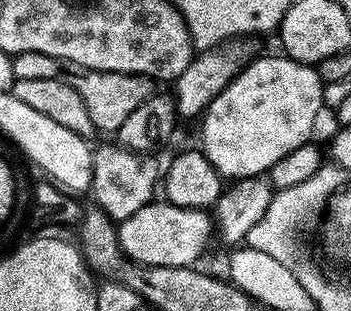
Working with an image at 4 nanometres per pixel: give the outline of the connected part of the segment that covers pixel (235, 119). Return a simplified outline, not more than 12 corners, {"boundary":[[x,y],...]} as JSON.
{"boundary":[[257,58],[203,115],[222,179],[264,175],[323,107],[312,65]]}

